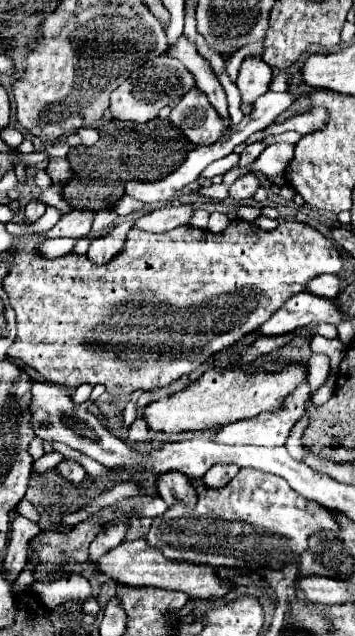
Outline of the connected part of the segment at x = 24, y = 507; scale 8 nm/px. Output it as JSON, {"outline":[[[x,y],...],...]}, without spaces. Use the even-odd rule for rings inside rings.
{"outline":[[[21,500],[19,504],[17,504],[17,512],[21,514],[21,516],[25,516],[25,518],[29,518],[31,522],[39,522],[39,512],[35,510],[35,506],[31,504],[31,502],[27,502],[27,500]]]}

